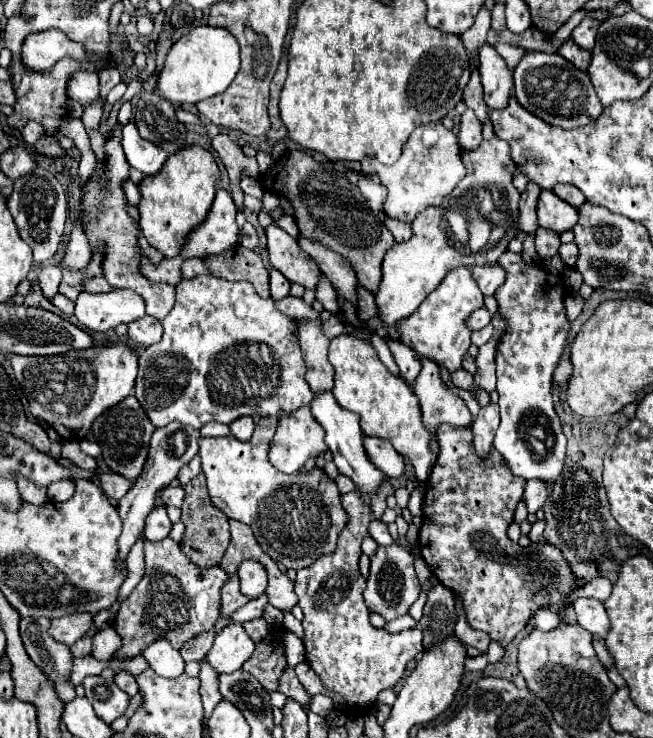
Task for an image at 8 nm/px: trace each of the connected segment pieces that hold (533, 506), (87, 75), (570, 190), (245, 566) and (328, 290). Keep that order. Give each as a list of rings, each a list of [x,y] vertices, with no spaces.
[[[528,480],[524,492],[528,512],[538,512],[544,506],[546,498],[548,498],[548,484],[544,484],[544,480]]]
[[[74,72],[68,78],[68,96],[80,104],[90,104],[98,98],[98,74],[94,72]]]
[[[556,184],[552,190],[554,190],[556,196],[560,196],[562,200],[566,200],[568,204],[572,204],[576,208],[580,208],[586,202],[584,194],[576,186],[572,186],[572,184]]]
[[[244,560],[238,568],[238,576],[240,576],[240,590],[246,598],[256,600],[266,590],[268,578],[262,564],[254,560]]]
[[[324,274],[320,276],[320,284],[318,284],[318,288],[316,288],[316,298],[318,298],[318,302],[320,302],[326,310],[330,310],[332,314],[340,314],[340,306],[338,306],[338,302],[336,302],[336,292],[334,292],[332,284],[328,282],[328,278],[326,278]]]

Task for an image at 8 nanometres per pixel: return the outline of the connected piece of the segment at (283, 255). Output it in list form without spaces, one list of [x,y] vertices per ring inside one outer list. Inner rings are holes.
[[[270,224],[266,228],[270,264],[280,270],[290,282],[302,284],[304,288],[316,288],[320,270],[316,262],[288,236],[280,226]]]

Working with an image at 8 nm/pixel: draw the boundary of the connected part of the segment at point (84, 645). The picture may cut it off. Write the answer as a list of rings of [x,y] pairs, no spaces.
[[[82,636],[76,644],[70,646],[72,648],[72,654],[78,658],[78,656],[90,656],[92,654],[92,636]]]

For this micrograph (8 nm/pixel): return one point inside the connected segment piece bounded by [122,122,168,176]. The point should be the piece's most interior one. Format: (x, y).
(145, 157)

